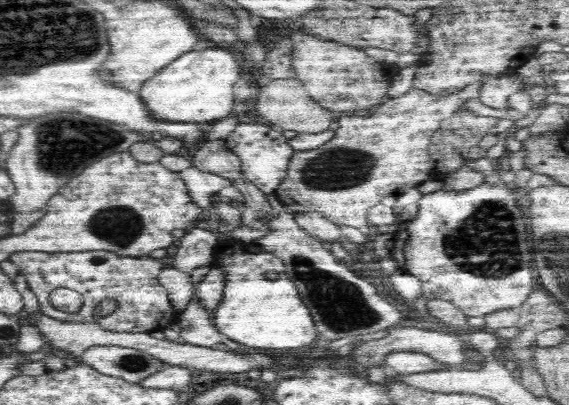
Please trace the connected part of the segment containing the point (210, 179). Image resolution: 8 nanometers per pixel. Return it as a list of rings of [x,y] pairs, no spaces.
[[[192,165],[178,174],[187,186],[190,203],[204,211],[205,216],[201,217],[203,220],[207,218],[209,213],[213,212],[218,192],[223,187],[231,185],[231,180],[214,173],[201,171]]]

